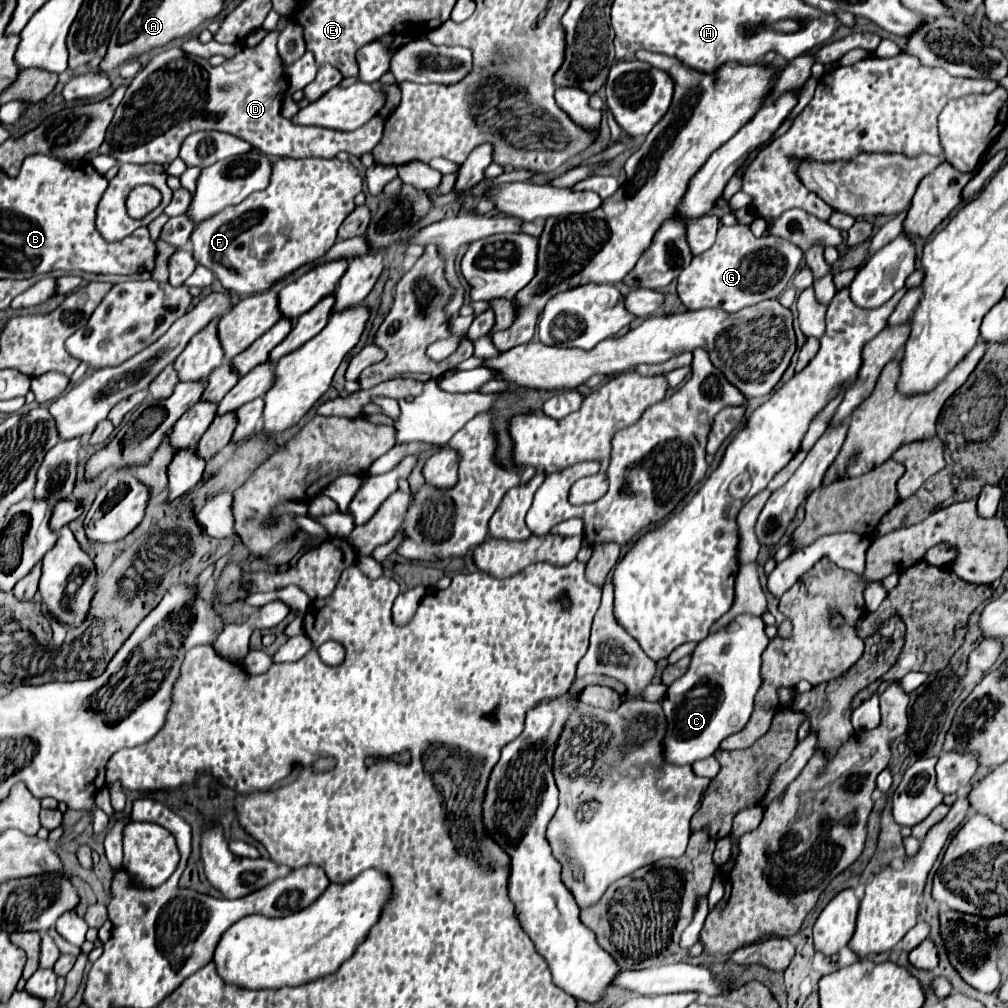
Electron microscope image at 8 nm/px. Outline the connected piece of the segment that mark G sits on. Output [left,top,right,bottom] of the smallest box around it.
[677,225,801,313]

